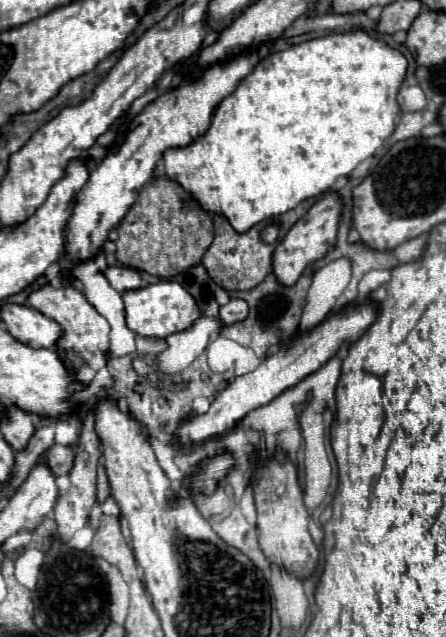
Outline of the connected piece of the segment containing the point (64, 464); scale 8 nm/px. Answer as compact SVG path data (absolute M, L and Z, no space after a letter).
M53 445L49 447L49 451L45 451L45 461L49 463L49 469L53 471L53 475L69 473L73 467L73 457L75 457L73 449L63 445Z

